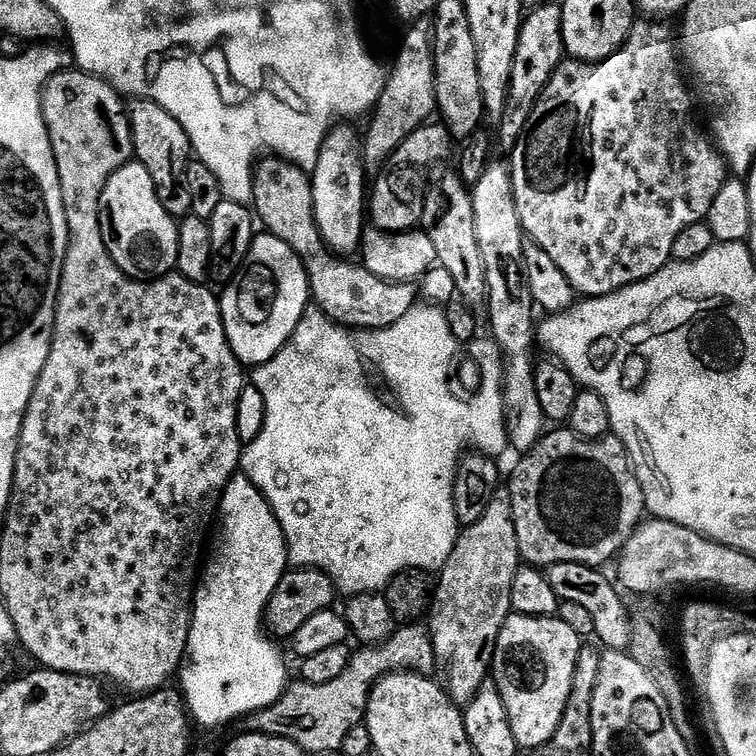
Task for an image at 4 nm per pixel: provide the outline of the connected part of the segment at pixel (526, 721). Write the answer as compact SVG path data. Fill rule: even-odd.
M513 614L504 625L499 651L504 656L504 677L498 691L504 699L508 718L521 749L535 750L556 737L564 714L572 703L577 668L580 665L582 636L566 621L550 616Z

